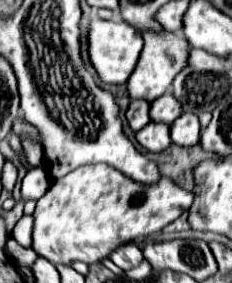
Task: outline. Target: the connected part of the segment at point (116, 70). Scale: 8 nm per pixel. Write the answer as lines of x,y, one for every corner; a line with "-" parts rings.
93,20
89,30
89,56
99,72
101,80
107,84
125,84
135,70
139,54
143,50
143,36
137,28
123,20

